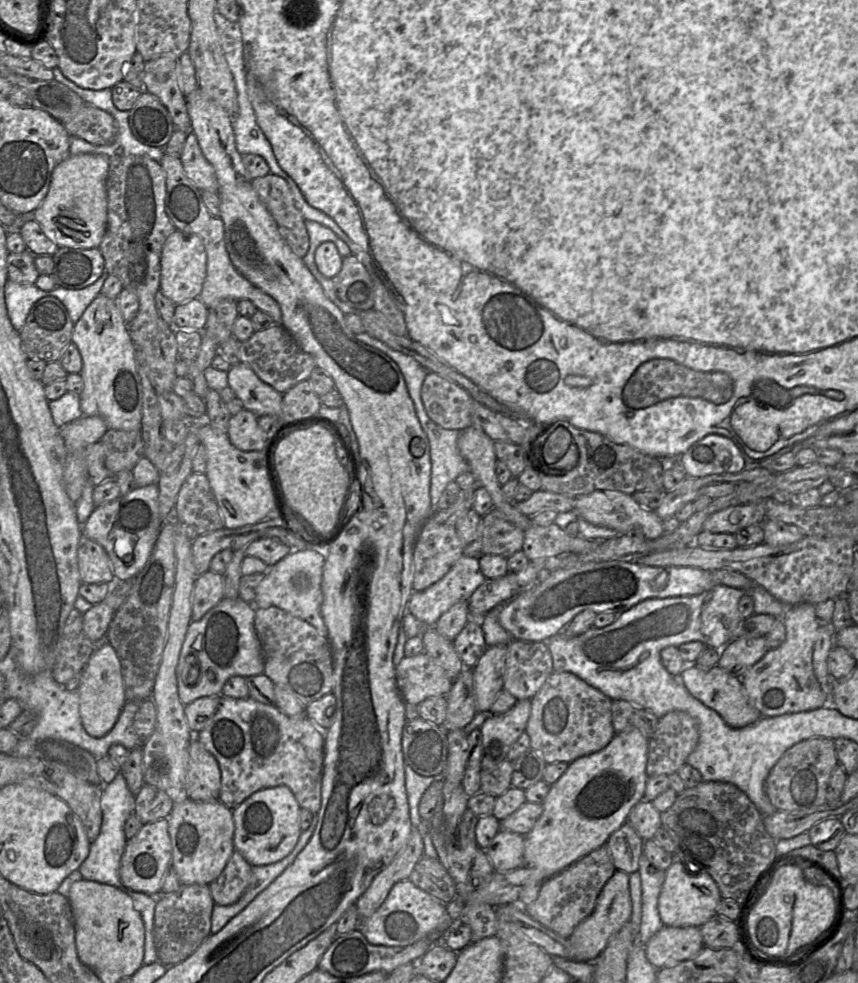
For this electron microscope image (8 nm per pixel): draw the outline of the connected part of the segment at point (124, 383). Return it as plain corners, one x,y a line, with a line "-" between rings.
99,294
74,324
71,343
77,347
82,358
80,375
84,387
79,397
83,415
103,418
108,429
141,430
143,387
134,344
117,298
110,299

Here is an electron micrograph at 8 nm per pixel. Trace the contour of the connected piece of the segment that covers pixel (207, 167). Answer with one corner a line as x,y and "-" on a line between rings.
188,133
180,155
186,177
201,191
218,194
219,185
214,167
204,157
195,134

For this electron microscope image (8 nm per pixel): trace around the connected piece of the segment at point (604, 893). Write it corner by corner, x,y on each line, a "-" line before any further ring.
616,870
603,886
593,912
579,923
569,936
570,958
579,962
593,962
605,949
610,938
630,920
632,912
629,874

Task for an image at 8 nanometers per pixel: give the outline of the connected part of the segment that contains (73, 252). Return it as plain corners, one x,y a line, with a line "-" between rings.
58,247
52,258
51,277
56,287
82,289
93,284
105,272
99,248

